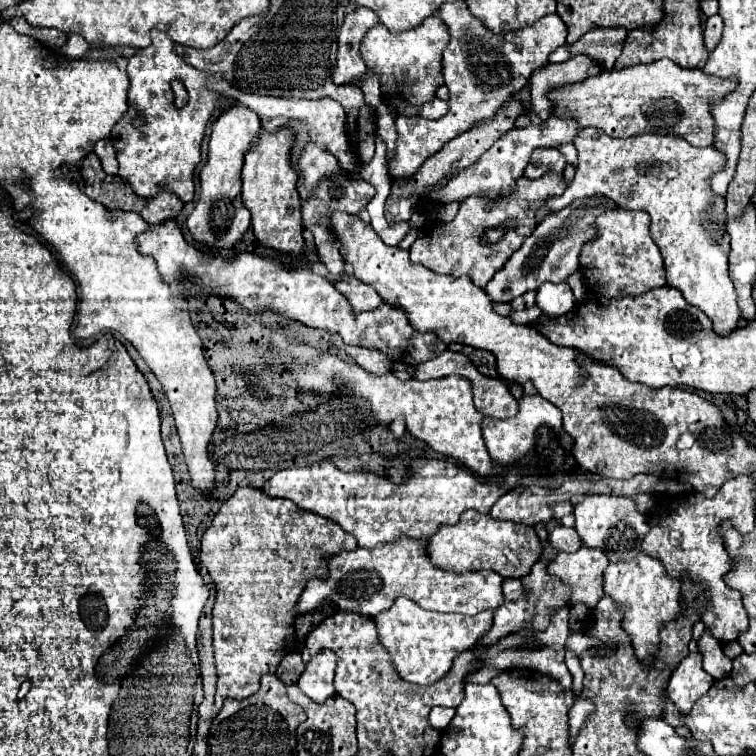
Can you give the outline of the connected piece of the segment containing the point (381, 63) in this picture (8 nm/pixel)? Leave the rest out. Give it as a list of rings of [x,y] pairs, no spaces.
[[[430,16],[424,20],[422,26],[398,34],[386,30],[386,26],[380,24],[368,30],[368,34],[360,44],[360,54],[366,66],[378,70],[382,100],[390,108],[396,108],[396,112],[402,116],[414,116],[418,114],[418,108],[424,102],[434,98],[436,88],[444,84],[442,52],[448,40],[450,40],[450,32],[440,16]]]

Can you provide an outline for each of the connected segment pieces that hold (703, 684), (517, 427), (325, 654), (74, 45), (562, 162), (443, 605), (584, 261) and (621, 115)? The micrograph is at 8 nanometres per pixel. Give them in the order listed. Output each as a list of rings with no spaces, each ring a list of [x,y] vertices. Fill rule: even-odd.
[[[690,652],[672,672],[668,684],[668,696],[676,704],[676,708],[686,714],[690,712],[692,704],[708,692],[714,678],[702,668],[702,652]]]
[[[524,394],[518,402],[518,414],[512,416],[512,418],[506,418],[506,420],[494,420],[494,418],[484,418],[482,422],[482,436],[484,436],[484,442],[486,442],[486,448],[490,452],[490,458],[496,460],[498,464],[504,464],[504,466],[510,466],[510,464],[516,464],[518,460],[522,460],[536,444],[536,430],[546,426],[550,428],[558,442],[560,442],[560,434],[562,434],[562,424],[560,424],[560,416],[558,416],[558,408],[552,406],[550,402],[546,402],[540,394]]]
[[[320,650],[310,656],[306,662],[306,670],[298,678],[298,688],[310,696],[314,702],[322,704],[326,698],[334,696],[334,670],[336,670],[336,654],[330,650]]]
[[[68,34],[66,44],[60,51],[60,56],[69,60],[81,60],[88,50],[90,50],[90,44],[80,34]]]
[[[540,148],[540,150],[534,150],[534,154],[530,158],[530,164],[526,166],[524,176],[534,180],[534,178],[544,176],[548,172],[562,174],[564,166],[566,166],[566,158],[562,158],[560,150],[556,150],[556,148],[548,148],[548,150]]]
[[[394,540],[378,548],[356,548],[340,552],[328,558],[328,576],[310,578],[302,590],[294,612],[308,614],[322,610],[326,604],[334,604],[342,612],[356,612],[374,618],[382,610],[390,608],[398,596],[408,596],[420,608],[436,612],[478,614],[486,608],[498,608],[504,602],[502,576],[496,572],[446,572],[432,566],[422,540]]]
[[[614,208],[614,210],[608,210],[606,214],[598,216],[594,228],[596,228],[596,238],[586,242],[582,246],[582,252],[580,252],[580,266],[582,266],[582,272],[586,276],[588,290],[596,292],[596,286],[598,286],[602,296],[618,298],[618,296],[624,296],[624,294],[644,294],[652,288],[666,286],[664,264],[662,264],[662,258],[660,258],[660,250],[650,236],[650,216],[646,212]]]
[[[668,58],[646,66],[630,66],[624,70],[606,70],[584,82],[552,90],[550,98],[558,114],[572,114],[580,126],[602,128],[612,138],[628,138],[640,134],[680,136],[692,146],[712,146],[714,122],[710,116],[710,102],[724,98],[734,90],[732,80],[720,80],[702,70],[682,68]]]

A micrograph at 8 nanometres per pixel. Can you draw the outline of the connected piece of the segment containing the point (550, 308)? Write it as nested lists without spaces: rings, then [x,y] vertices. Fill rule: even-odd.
[[[544,282],[536,290],[536,304],[550,318],[558,318],[558,316],[570,312],[574,308],[574,302],[576,302],[576,298],[566,282],[560,282],[560,284]]]

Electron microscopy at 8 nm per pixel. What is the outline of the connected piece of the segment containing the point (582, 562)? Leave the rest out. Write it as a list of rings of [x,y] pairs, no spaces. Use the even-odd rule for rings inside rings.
[[[582,546],[574,554],[556,554],[548,564],[548,572],[570,586],[570,606],[584,604],[588,610],[594,610],[598,600],[604,596],[602,572],[606,566],[608,558],[602,550]]]

